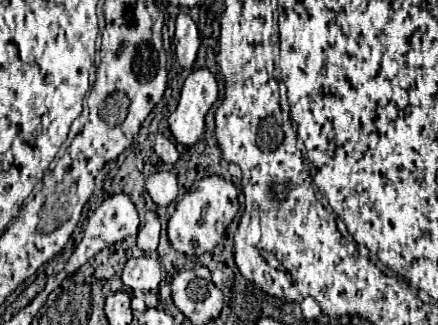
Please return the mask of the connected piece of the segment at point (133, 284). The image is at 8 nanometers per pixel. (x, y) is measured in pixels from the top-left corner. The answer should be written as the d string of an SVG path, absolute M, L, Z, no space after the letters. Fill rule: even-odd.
M140 256L140 258L130 258L124 266L122 272L122 282L126 288L134 292L150 292L158 290L162 272L160 272L160 262L152 256Z

